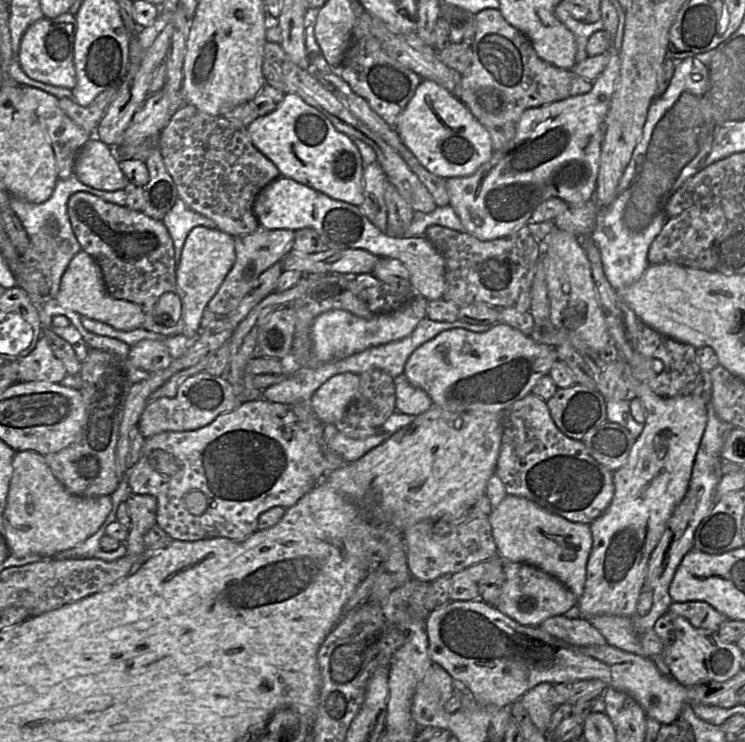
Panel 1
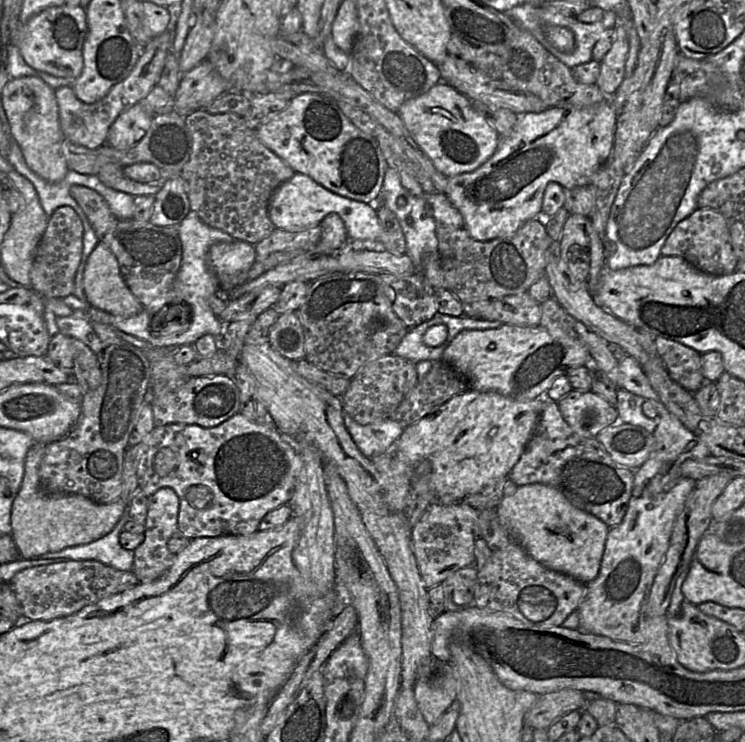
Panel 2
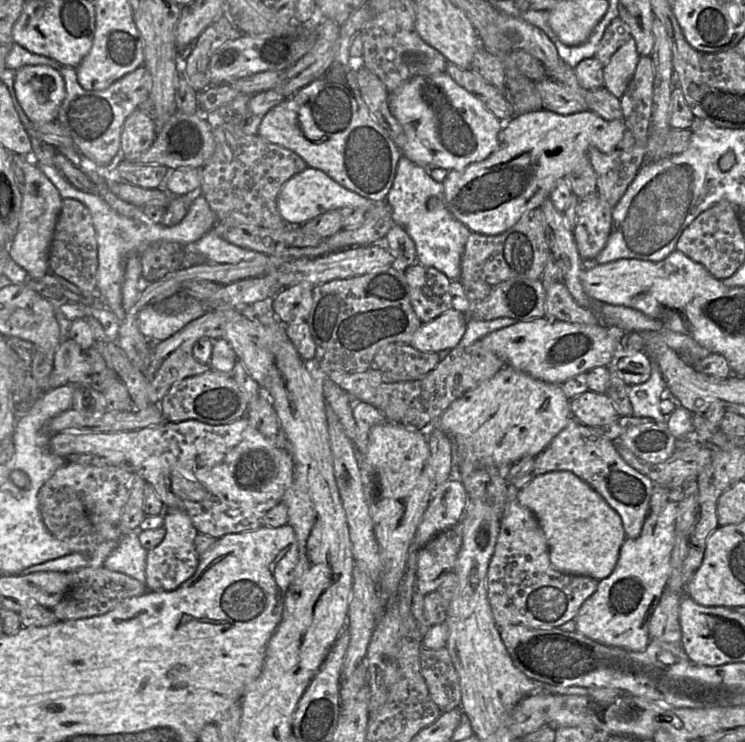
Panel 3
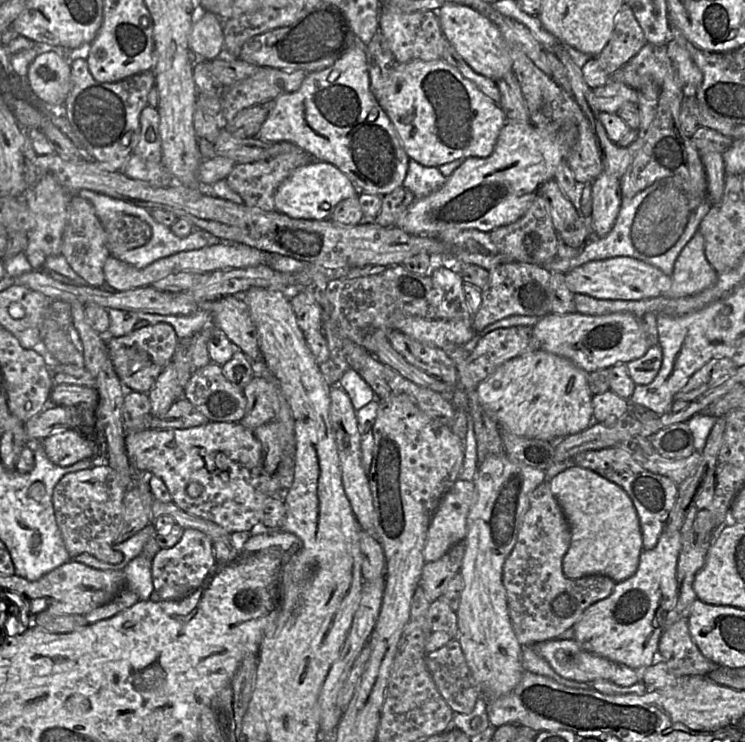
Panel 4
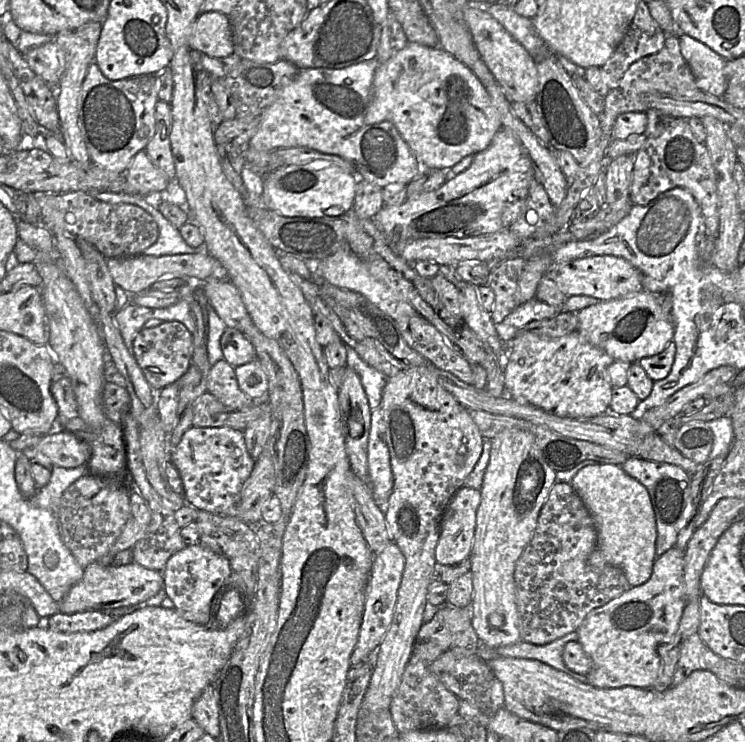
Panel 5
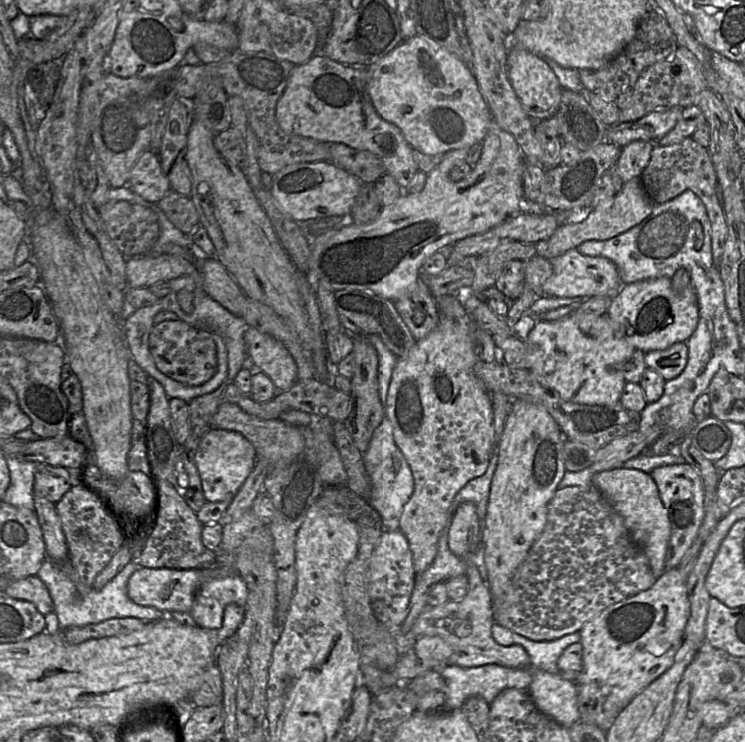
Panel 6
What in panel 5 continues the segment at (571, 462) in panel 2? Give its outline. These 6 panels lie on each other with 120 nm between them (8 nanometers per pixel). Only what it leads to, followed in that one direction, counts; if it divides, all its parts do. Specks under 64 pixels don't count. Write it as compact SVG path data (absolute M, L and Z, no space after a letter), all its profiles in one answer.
M635 457L626 460L621 468L648 491L656 520L656 558L658 558L676 545L679 533L691 521L691 476L678 466Z

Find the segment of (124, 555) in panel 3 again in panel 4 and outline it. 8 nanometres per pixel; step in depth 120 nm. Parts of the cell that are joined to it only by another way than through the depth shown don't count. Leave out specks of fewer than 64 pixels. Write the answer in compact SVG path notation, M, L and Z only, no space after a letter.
M138 555L123 569L126 588L136 593L139 600L150 600L153 595L151 566L152 560L143 555Z

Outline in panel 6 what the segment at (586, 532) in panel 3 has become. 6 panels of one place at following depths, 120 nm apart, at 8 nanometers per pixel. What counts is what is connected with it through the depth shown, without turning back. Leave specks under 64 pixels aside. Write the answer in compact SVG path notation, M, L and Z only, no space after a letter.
M614 468L594 474L592 485L622 517L631 539L645 554L653 575L658 578L665 571L664 558L671 526L668 512L650 473L633 468Z

